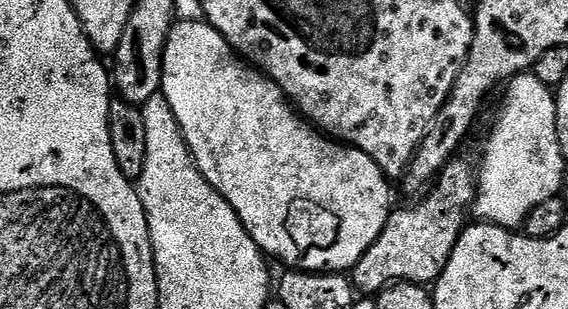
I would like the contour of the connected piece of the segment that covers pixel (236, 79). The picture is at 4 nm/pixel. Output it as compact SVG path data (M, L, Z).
M197 19L185 20L189 21L178 20L173 25L169 38L166 39L162 63L161 93L164 96L165 104L171 107L178 125L181 126L181 136L185 138L185 144L188 145L189 152L193 154L193 161L197 164L198 171L207 179L207 183L211 183L221 192L223 199L227 199L227 203L231 203L235 215L239 215L239 219L251 235L251 239L255 239L255 243L260 247L262 253L270 258L278 257L285 267L302 273L341 275L349 271L345 269L353 269L356 265L358 268L373 249L372 245L377 240L379 240L378 242L382 240L381 232L383 235L390 226L390 214L395 209L393 193L389 190L390 178L385 176L385 173L375 163L375 159L371 159L371 155L344 143L338 143L314 128L306 118L301 116L293 102L286 97L285 92L270 77L242 60L237 50L229 46L227 39L218 29L214 29L212 25L201 19L198 21L193 21Z

